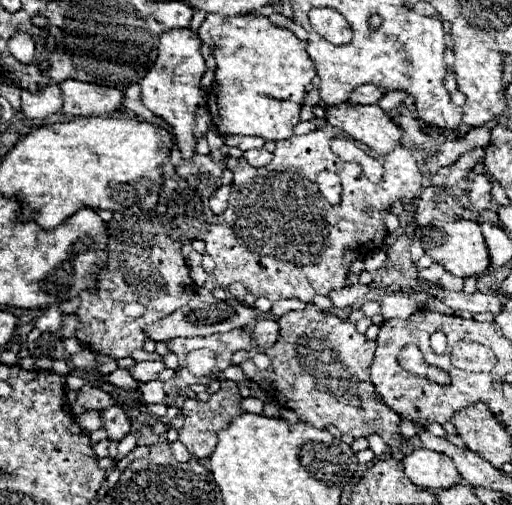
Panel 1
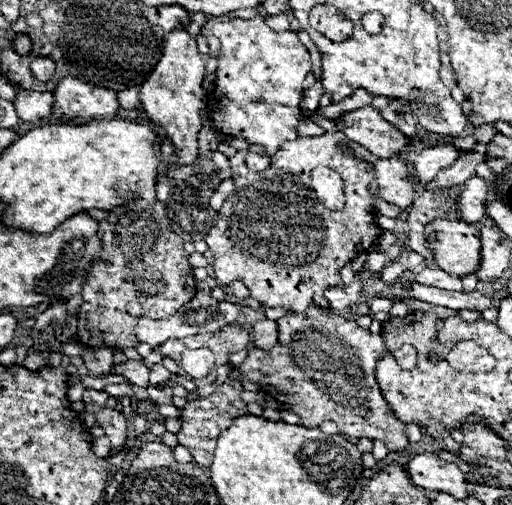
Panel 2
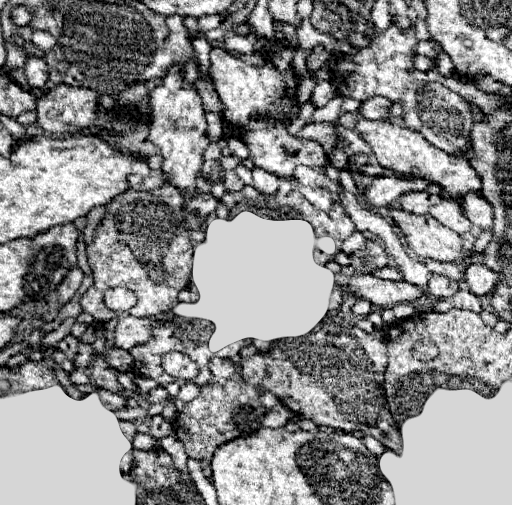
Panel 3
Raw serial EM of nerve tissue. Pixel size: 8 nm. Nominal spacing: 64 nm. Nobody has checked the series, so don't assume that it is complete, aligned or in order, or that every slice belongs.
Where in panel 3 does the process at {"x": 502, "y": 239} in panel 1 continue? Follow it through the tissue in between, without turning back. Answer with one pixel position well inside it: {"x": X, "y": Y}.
{"x": 481, "y": 281}

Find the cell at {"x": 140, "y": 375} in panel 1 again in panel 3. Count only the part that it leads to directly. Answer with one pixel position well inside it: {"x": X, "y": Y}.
{"x": 107, "y": 378}

